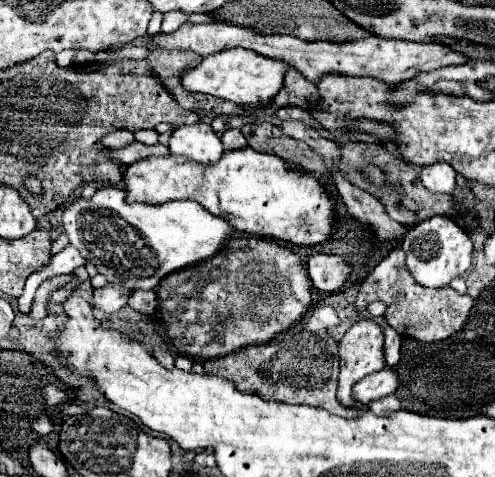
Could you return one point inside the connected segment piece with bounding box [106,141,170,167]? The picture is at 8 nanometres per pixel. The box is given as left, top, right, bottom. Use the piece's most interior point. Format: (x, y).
(135, 151)

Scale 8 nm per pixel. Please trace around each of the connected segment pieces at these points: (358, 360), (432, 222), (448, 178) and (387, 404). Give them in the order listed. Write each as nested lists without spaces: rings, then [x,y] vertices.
[[[360,319],[356,321],[346,335],[342,337],[340,345],[338,345],[338,355],[340,355],[340,383],[338,383],[338,399],[342,405],[346,407],[354,407],[354,399],[352,399],[352,385],[360,379],[364,379],[370,373],[376,373],[380,369],[386,367],[386,359],[384,359],[384,333],[382,327],[378,323],[374,323],[372,319]]]
[[[432,217],[410,229],[402,241],[406,265],[412,277],[424,287],[448,287],[452,279],[462,277],[472,265],[472,239],[448,217]]]
[[[436,163],[424,167],[420,173],[420,181],[432,193],[454,195],[456,191],[456,171],[448,163]]]
[[[388,395],[388,397],[382,397],[382,399],[376,399],[368,405],[368,409],[374,413],[374,415],[390,415],[390,413],[396,413],[400,411],[400,401],[394,397],[394,395]]]

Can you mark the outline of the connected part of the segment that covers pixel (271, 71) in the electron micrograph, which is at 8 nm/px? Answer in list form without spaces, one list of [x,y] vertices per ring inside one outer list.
[[[228,49],[216,55],[208,55],[196,69],[184,73],[182,85],[192,93],[206,93],[246,107],[260,107],[270,103],[284,87],[284,75],[288,69],[292,67],[286,63],[276,63],[276,59],[264,59],[264,55],[256,55],[256,51]]]

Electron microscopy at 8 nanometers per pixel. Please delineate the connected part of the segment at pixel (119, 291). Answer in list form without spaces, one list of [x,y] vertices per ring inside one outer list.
[[[108,283],[102,289],[92,289],[92,301],[90,303],[94,309],[98,309],[106,315],[112,315],[126,305],[128,295],[130,295],[130,291],[126,287],[116,285],[116,283]]]

